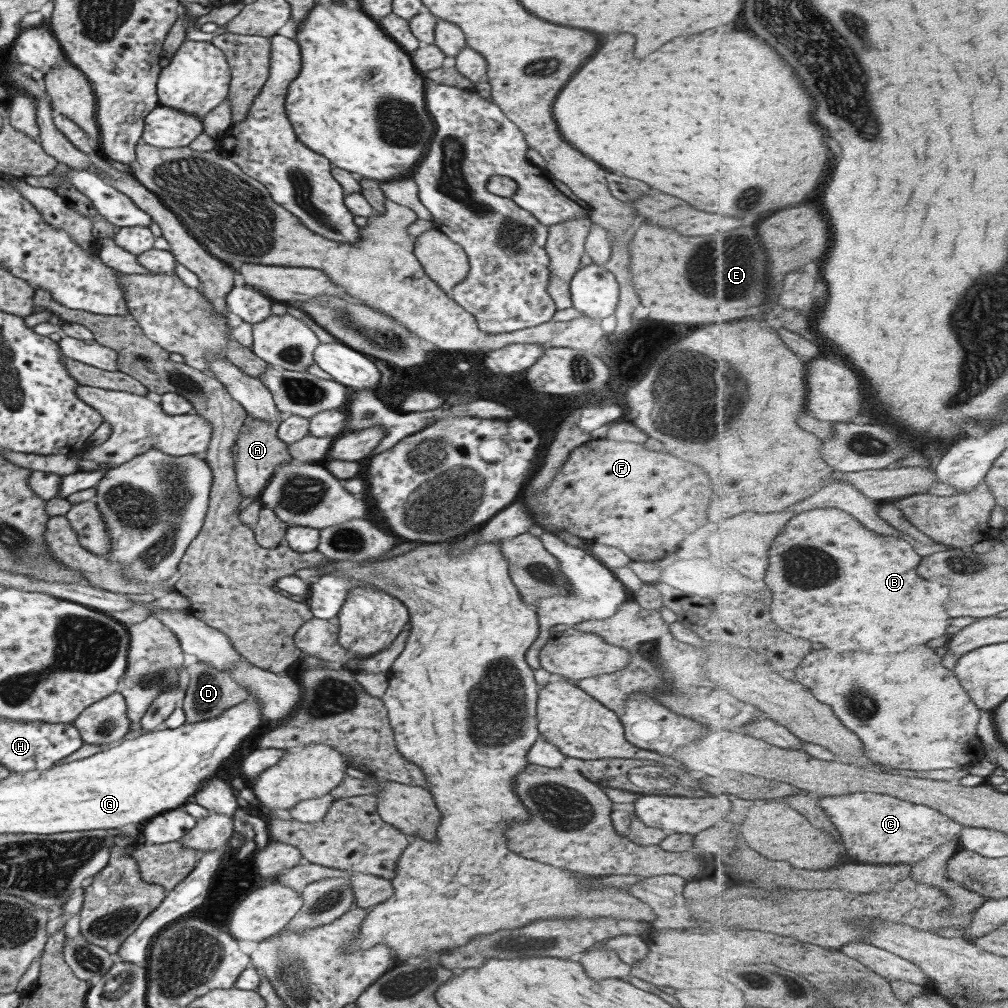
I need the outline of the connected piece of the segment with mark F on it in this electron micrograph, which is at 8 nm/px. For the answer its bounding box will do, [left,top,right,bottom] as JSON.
[521,438,712,561]

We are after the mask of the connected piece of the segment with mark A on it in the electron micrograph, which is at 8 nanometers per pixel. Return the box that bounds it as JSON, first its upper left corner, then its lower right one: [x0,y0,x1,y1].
[235,416,294,500]

